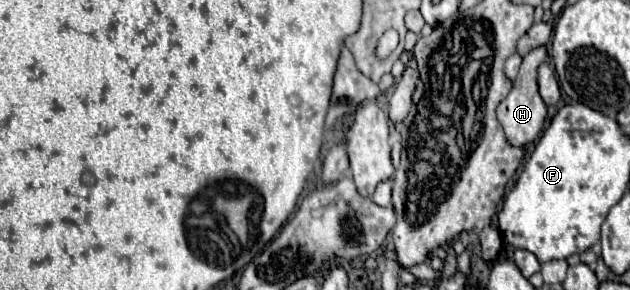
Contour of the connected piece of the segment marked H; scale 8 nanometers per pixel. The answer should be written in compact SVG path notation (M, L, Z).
M540 45L540 47L534 47L524 59L522 59L522 65L520 65L520 73L518 73L518 79L514 81L514 87L512 91L508 93L508 97L498 105L498 121L500 125L504 127L506 131L506 137L512 145L526 145L526 143L532 143L536 141L536 137L540 135L542 127L544 127L544 121L546 121L546 105L538 93L538 83L536 83L536 77L538 77L538 65L544 63L548 59L548 49L546 45Z

